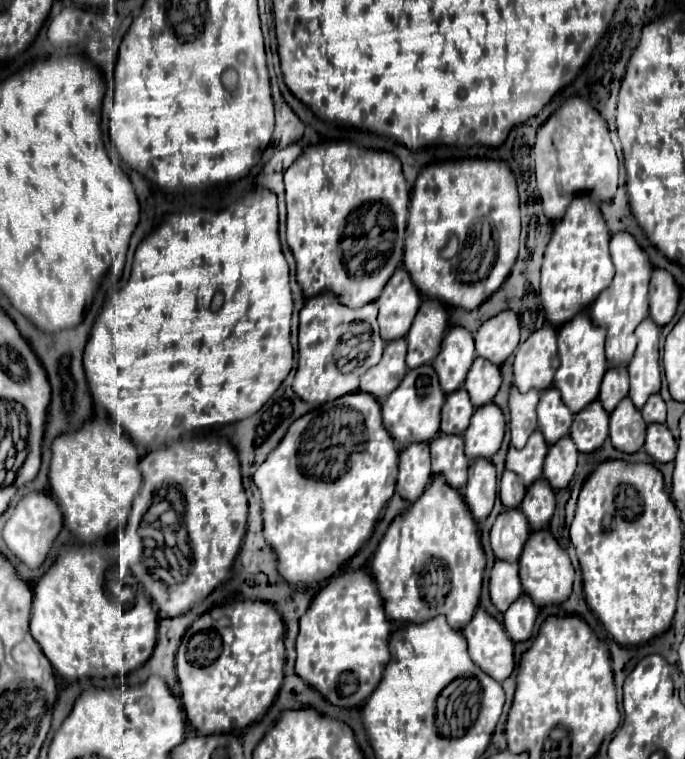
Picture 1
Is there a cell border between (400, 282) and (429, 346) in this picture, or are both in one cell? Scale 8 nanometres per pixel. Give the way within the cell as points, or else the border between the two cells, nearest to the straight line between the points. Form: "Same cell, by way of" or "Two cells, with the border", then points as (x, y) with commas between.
Two cells, with the border (405, 338), (407, 337), (408, 331), (411, 329), (412, 323), (415, 321), (416, 313), (419, 313), (419, 308), (421, 302), (423, 301), (423, 298)

